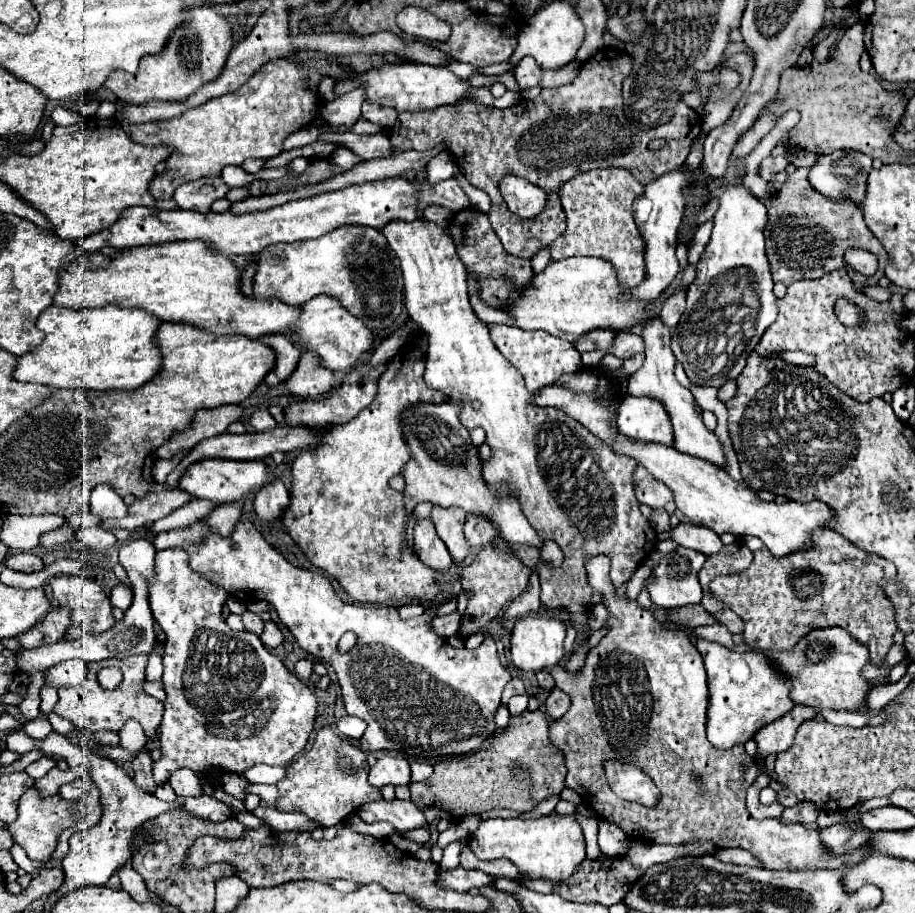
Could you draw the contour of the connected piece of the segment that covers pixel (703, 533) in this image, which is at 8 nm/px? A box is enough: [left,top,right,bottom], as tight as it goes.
[659,523,723,555]

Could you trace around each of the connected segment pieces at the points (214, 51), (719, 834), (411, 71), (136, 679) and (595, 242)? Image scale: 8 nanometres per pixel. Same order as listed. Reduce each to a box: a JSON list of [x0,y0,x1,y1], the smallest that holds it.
[[105,7,233,103],[543,557,869,871],[335,63,469,111],[53,655,163,739],[551,169,645,287]]

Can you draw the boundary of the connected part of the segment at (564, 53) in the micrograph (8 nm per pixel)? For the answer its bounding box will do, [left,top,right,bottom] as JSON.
[509,1,585,69]

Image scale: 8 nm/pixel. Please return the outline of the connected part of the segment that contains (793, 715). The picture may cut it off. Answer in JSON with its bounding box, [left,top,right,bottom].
[755,705,817,757]

